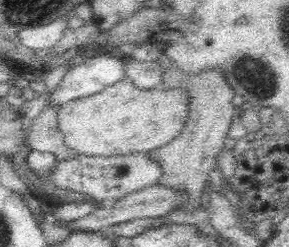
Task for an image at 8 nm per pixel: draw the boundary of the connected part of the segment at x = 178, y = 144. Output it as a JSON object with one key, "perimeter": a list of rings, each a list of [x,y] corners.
{"perimeter":[[[177,65],[165,66],[161,82],[158,86],[163,90],[182,88],[188,94],[188,117],[182,131],[169,144],[160,146],[148,152],[148,157],[157,161],[161,167],[161,176],[155,185],[164,186],[171,190],[180,190],[186,198],[175,208],[185,213],[192,213],[205,206],[208,186],[214,181],[211,172],[218,164],[217,157],[225,148],[224,142],[228,137],[231,118],[236,108],[231,103],[234,90],[226,83],[224,76],[217,71],[206,71],[197,77],[189,77]]]}

